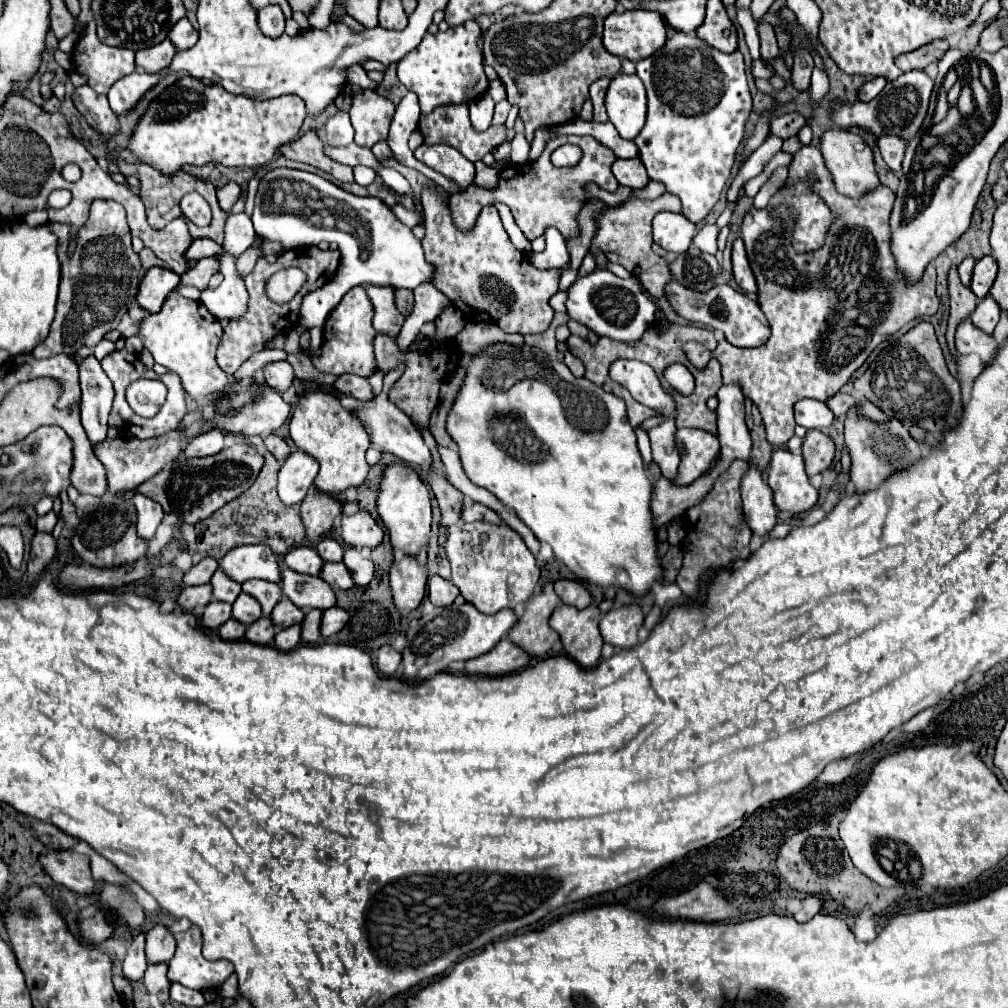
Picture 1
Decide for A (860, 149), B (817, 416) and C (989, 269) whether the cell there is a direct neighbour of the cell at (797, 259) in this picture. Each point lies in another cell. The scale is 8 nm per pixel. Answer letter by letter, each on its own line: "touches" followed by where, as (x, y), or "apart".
A: touches (834, 184)
B: touches (801, 399)
C: apart

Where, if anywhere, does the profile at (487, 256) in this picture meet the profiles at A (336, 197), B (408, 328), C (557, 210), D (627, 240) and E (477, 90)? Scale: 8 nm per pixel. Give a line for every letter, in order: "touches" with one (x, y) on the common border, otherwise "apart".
A: touches (427, 260)
B: touches (440, 291)
C: touches (455, 223)
D: apart
E: apart

